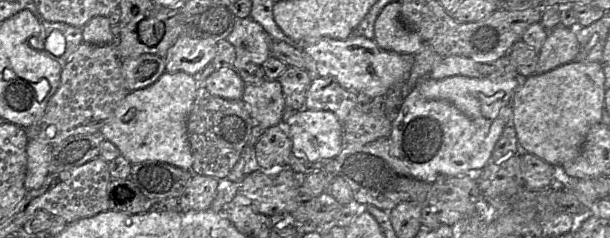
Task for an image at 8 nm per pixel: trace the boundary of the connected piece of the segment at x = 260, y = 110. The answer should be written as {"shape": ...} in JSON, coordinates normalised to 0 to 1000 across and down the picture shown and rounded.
{"shape":[[[434,332],[426,357],[403,357],[397,424],[418,513],[439,542],[469,500],[470,458],[456,336]]]}

